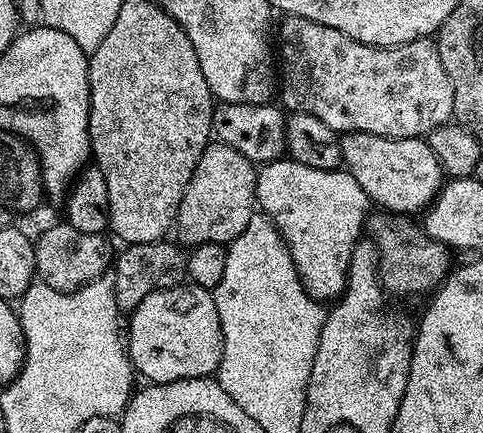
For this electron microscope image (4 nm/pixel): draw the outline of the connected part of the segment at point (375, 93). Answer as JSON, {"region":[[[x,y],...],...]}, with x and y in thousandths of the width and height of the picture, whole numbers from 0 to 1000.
{"region":[[[598,37],[588,48],[590,53],[582,60],[582,125],[578,115],[578,236],[592,256],[652,268],[658,277],[669,277],[669,286],[677,286],[677,296],[698,303],[704,312],[760,305],[795,319],[884,314],[901,296],[921,289],[938,273],[938,206],[934,203],[934,185],[917,157],[917,139],[909,139],[903,95],[870,88],[832,106],[762,106],[749,97],[737,97],[733,88],[694,65],[677,65],[677,55],[652,55],[652,46]]]}

